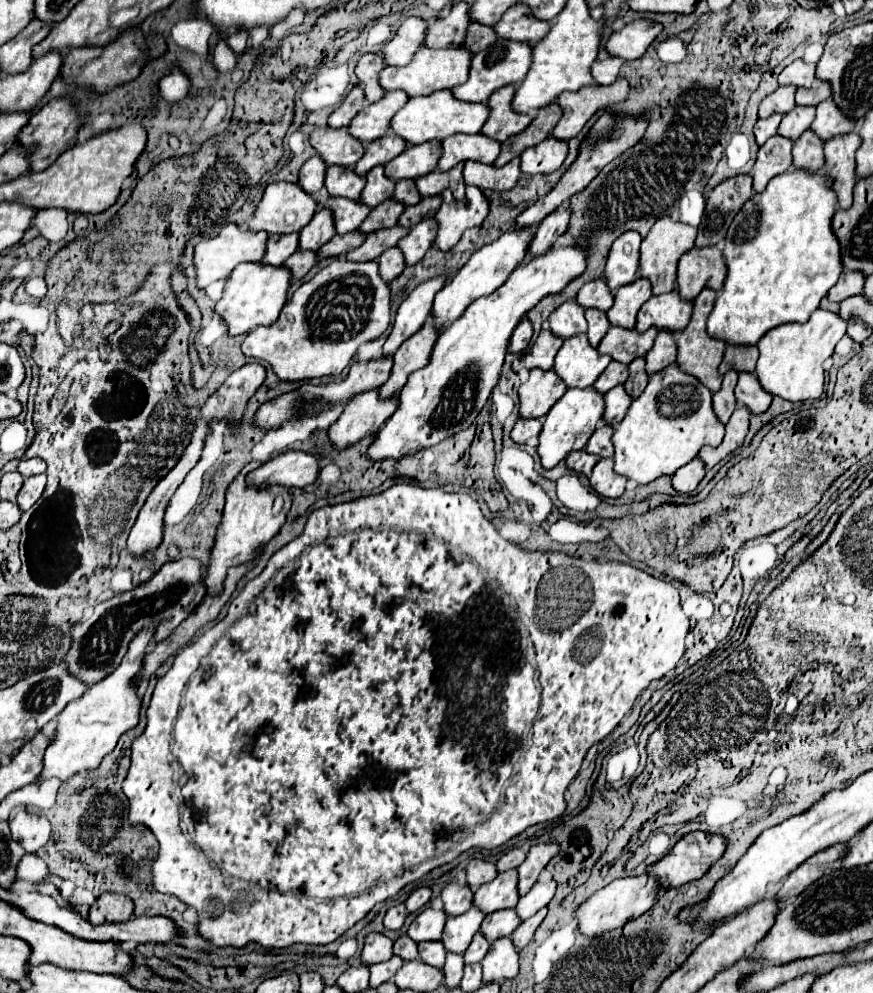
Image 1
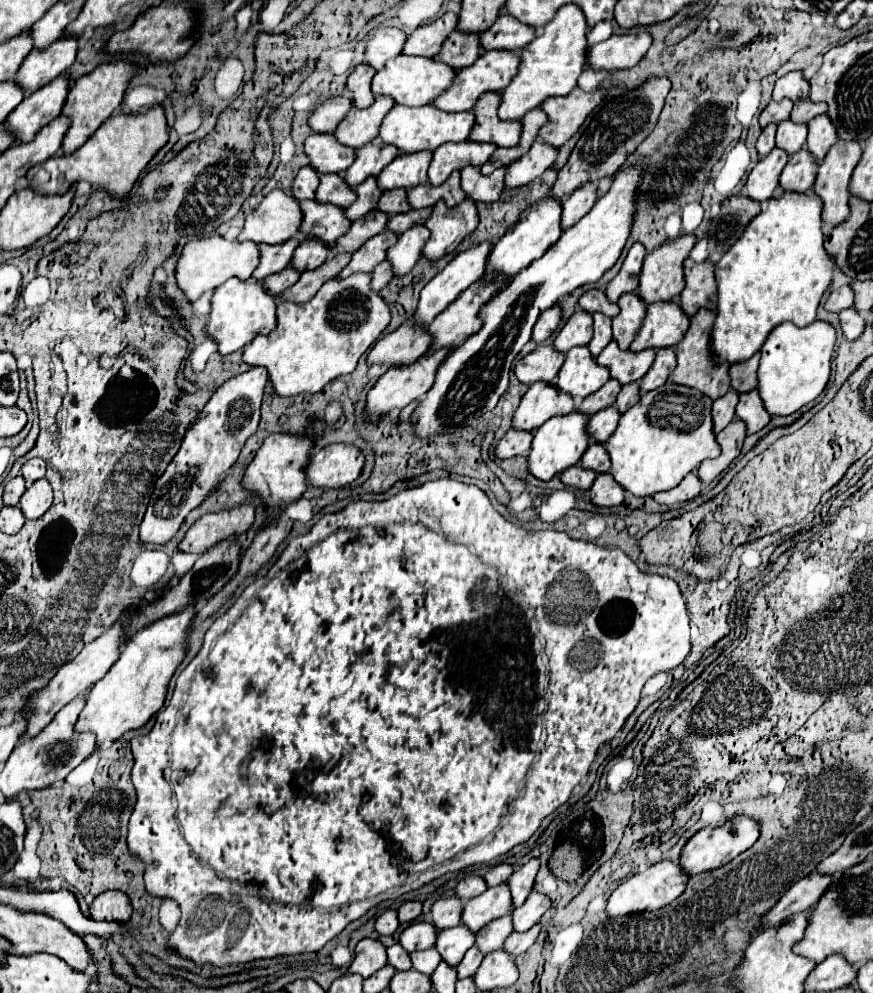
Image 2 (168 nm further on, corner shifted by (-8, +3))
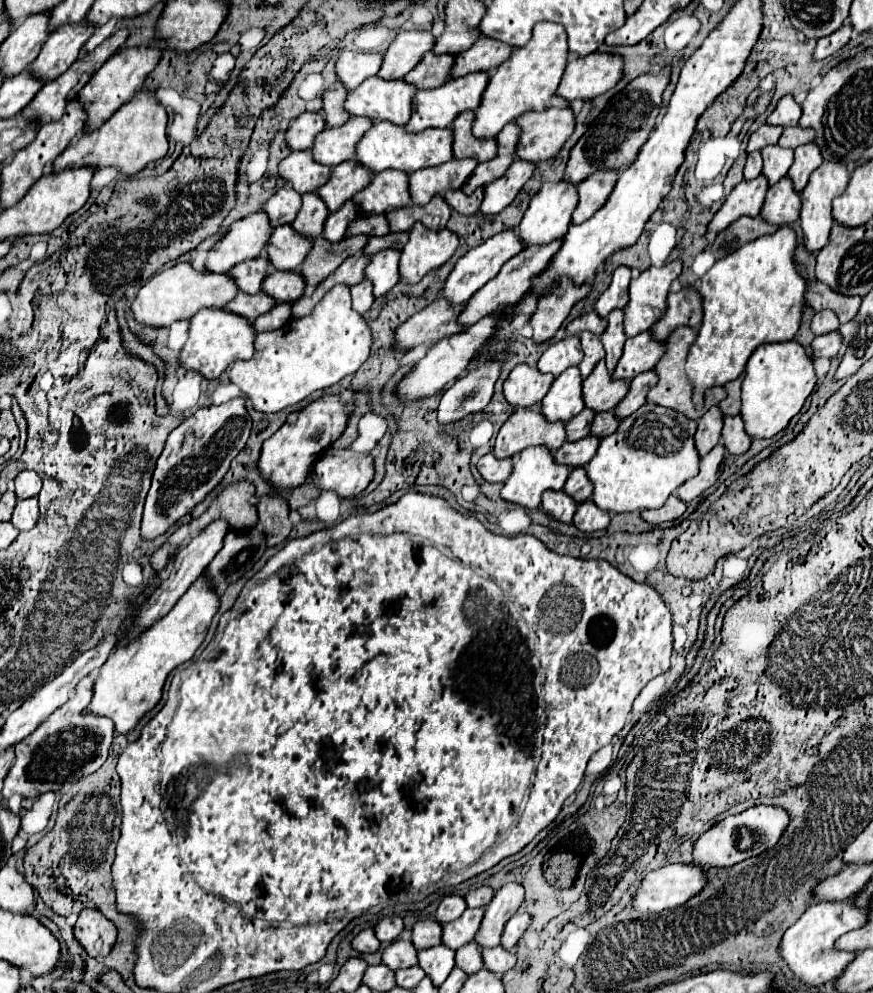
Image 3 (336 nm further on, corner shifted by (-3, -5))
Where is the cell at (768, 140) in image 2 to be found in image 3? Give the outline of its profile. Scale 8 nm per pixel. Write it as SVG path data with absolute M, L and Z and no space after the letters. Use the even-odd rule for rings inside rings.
M753 151L753 153L749 153L749 157L747 157L747 165L745 165L745 171L743 171L745 179L755 179L755 177L761 173L761 169L763 169L761 151Z

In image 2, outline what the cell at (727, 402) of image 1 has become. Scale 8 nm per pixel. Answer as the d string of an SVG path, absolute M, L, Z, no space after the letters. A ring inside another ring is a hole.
M728 391L724 397L716 399L712 405L712 421L714 421L714 433L720 433L732 419L734 419L734 409L736 409L736 401L738 401L738 393L736 391Z

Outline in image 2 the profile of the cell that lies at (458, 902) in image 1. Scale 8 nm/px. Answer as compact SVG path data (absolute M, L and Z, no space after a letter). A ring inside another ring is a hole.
M442 897L442 899L438 899L432 905L432 923L434 923L436 931L456 927L460 923L462 905L464 903L460 903L458 897Z

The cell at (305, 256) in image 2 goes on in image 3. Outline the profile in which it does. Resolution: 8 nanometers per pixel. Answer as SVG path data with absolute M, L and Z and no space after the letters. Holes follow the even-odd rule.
M271 271L263 281L263 291L271 293L277 303L291 303L293 299L299 299L305 291L303 275L297 271Z

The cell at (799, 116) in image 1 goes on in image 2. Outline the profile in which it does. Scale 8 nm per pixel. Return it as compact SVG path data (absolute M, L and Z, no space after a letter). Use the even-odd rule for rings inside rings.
M790 119L782 121L778 125L778 133L776 133L776 147L784 149L788 155L792 155L792 153L800 151L800 147L804 147L806 133L808 133L806 125L792 123Z

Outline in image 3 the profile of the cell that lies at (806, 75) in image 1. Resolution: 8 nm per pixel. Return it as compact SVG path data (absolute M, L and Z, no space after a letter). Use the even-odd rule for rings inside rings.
M787 93L777 101L773 113L767 117L767 123L787 127L787 125L797 125L799 117L801 117L801 107L795 103L793 95Z

